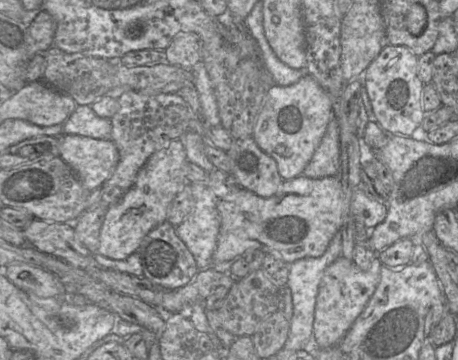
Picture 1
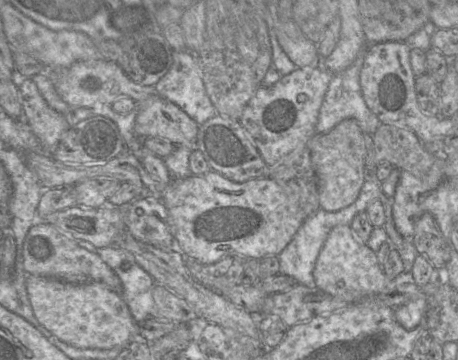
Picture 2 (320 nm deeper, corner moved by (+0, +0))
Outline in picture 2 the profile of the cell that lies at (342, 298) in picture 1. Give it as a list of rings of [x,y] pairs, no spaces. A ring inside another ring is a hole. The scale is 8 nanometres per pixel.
[[[339,225],[330,231],[318,255],[313,278],[315,287],[348,303],[381,293],[393,280],[383,272],[376,252],[357,239],[351,225]]]

